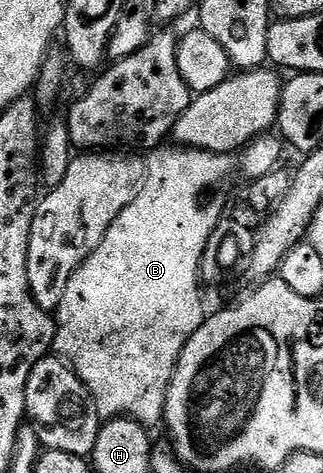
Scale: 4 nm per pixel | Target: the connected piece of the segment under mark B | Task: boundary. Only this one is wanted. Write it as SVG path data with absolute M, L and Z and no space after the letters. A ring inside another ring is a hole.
M160 146L146 157L146 176L143 184L139 188L139 193L125 206L116 216L116 220L108 228L104 240L87 258L76 272L69 278L68 285L65 286L64 297L61 298L57 309L57 327L55 329L54 351L68 362L71 368L79 376L81 382L92 395L93 402L96 403L97 414L103 422L113 420L117 416L129 416L139 424L154 426L164 423L163 411L167 401L167 391L171 385L171 379L175 373L175 364L179 361L179 356L185 350L189 338L202 326L205 319L203 312L203 292L199 289L201 285L201 269L203 266L203 255L207 249L209 238L214 234L216 228L221 223L219 208L215 204L203 204L203 195L210 188L218 186L222 180L227 180L231 176L231 171L236 171L235 164L230 155L221 152L207 152L204 148L189 148L186 146L174 146L167 148Z

